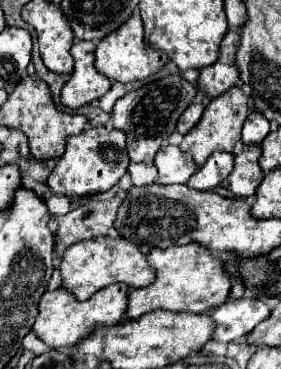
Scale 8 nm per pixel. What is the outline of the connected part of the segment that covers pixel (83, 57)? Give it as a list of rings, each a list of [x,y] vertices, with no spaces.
[[[75,41],[71,47],[71,55],[75,59],[75,69],[69,77],[69,81],[63,85],[61,89],[61,103],[67,107],[81,107],[87,105],[99,97],[103,97],[109,87],[111,81],[97,73],[93,61],[93,51],[95,51],[95,43],[91,41]]]

